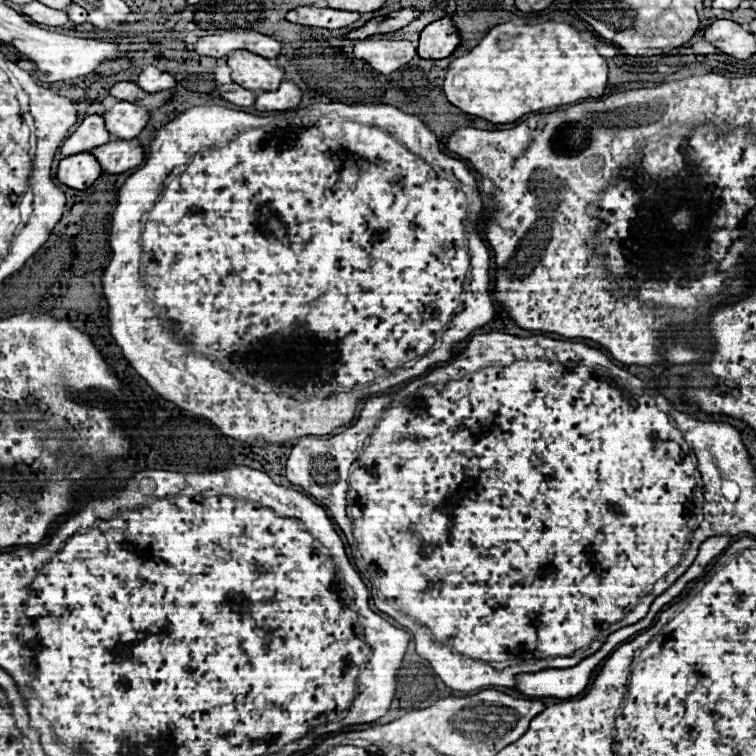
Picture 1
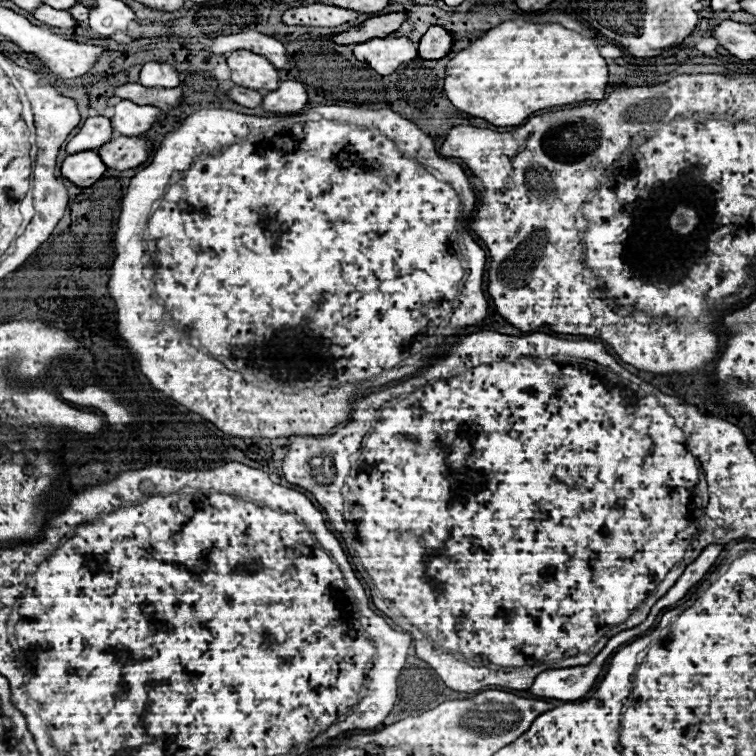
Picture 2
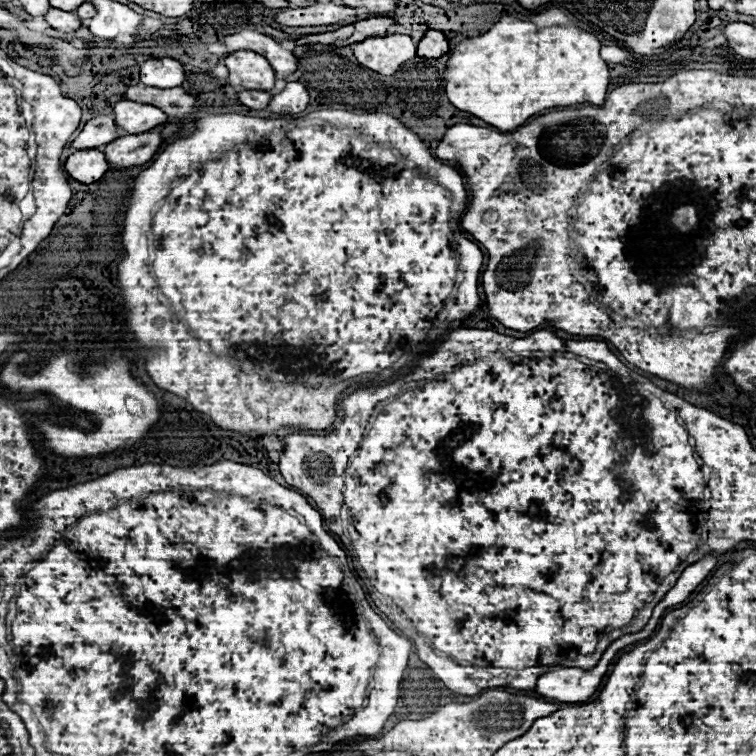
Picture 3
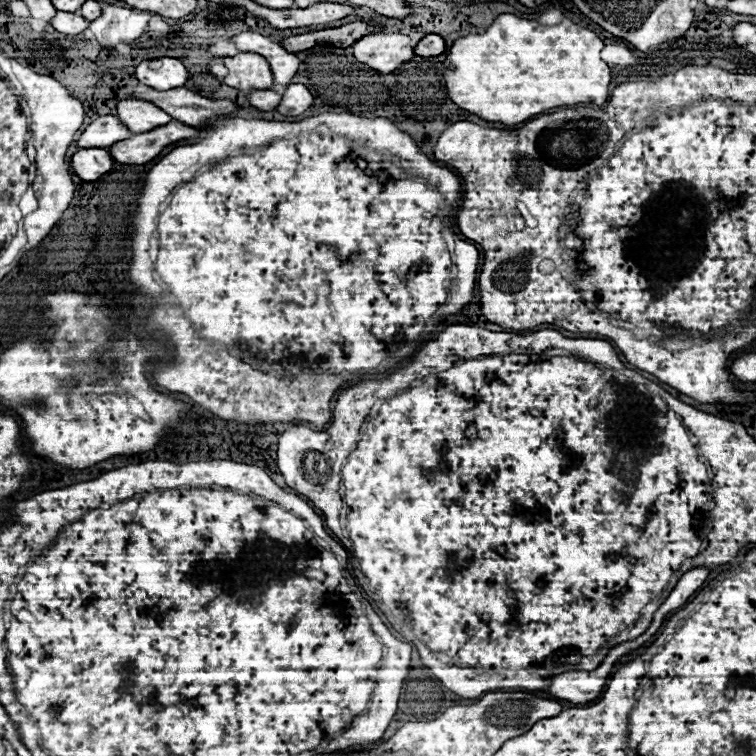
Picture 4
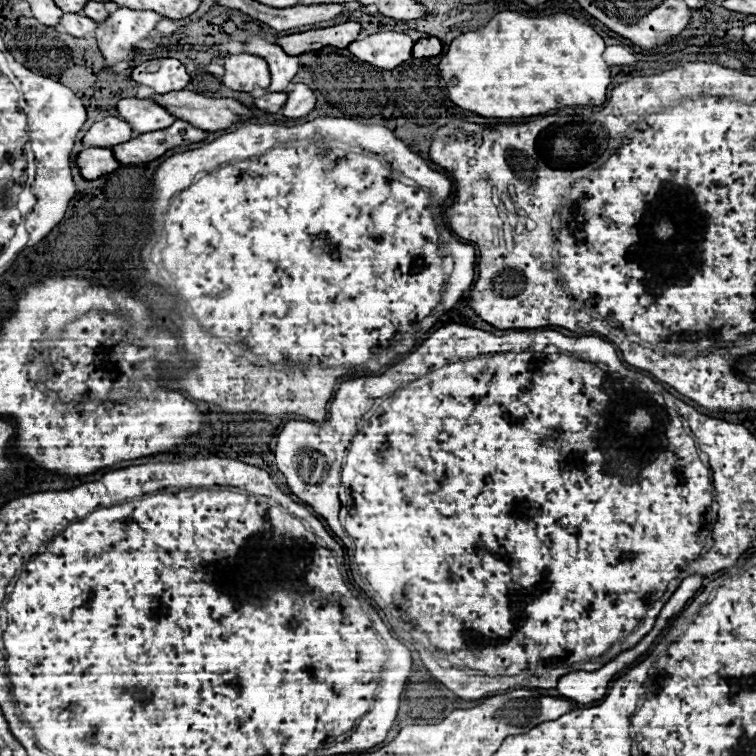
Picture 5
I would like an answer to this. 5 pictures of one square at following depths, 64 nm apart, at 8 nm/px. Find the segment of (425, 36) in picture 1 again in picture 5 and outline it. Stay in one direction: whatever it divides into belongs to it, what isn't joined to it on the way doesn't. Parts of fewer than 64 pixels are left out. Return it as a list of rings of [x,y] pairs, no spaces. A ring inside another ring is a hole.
[[[436,36],[422,38],[414,44],[414,56],[416,58],[426,58],[426,56],[438,56],[442,52],[442,42]]]

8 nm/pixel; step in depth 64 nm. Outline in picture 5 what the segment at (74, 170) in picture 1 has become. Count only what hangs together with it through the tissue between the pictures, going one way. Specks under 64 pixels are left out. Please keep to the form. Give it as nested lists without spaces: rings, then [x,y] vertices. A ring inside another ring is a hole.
[[[86,148],[76,156],[76,164],[86,180],[96,180],[98,176],[120,168],[118,160],[112,154],[112,148]]]

